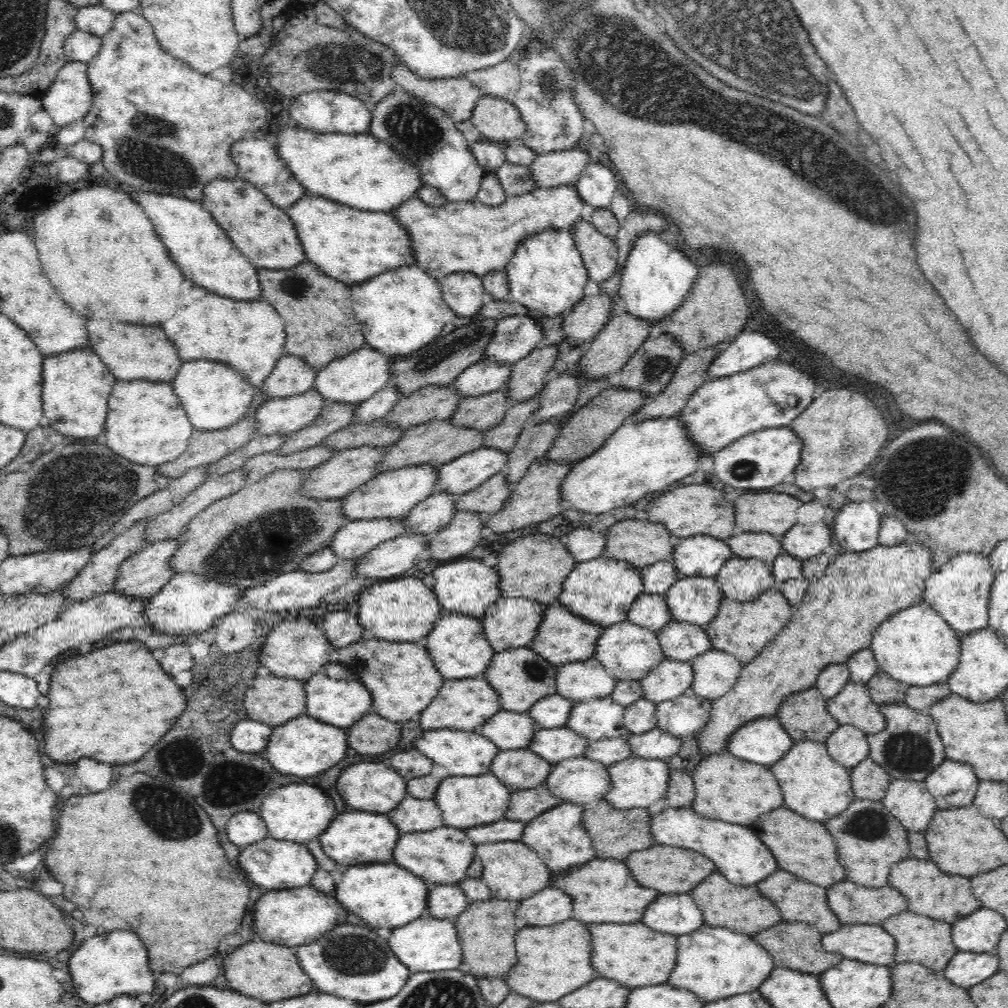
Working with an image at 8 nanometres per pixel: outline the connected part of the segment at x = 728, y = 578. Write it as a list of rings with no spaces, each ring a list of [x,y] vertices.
[[[733,556],[714,577],[724,597],[739,602],[751,601],[763,591],[778,587],[771,567],[757,558]]]

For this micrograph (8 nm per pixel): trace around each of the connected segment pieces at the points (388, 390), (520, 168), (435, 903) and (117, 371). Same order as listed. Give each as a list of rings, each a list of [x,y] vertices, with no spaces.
[[[388,383],[380,392],[358,404],[353,422],[367,423],[386,417],[401,397],[398,387]]]
[[[506,161],[502,163],[502,166],[496,168],[494,172],[504,187],[506,197],[528,194],[528,192],[537,189],[536,179],[532,177],[529,166],[512,164]]]
[[[457,884],[430,886],[427,907],[432,917],[453,920],[469,906],[464,891]]]
[[[88,320],[88,340],[92,350],[102,358],[102,362],[120,380],[160,380],[172,382],[182,366],[178,350],[166,338],[166,334],[156,326],[134,326],[116,320]]]

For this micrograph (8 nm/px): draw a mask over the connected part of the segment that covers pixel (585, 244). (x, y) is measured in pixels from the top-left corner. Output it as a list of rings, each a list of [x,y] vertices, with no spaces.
[[[584,219],[575,222],[571,233],[589,278],[599,283],[612,278],[619,260],[615,241]]]

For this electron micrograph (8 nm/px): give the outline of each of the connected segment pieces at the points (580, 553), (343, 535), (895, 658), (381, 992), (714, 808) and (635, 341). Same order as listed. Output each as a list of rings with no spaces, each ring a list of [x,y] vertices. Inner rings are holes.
[[[576,528],[566,539],[569,553],[577,562],[586,562],[598,558],[606,546],[606,533]]]
[[[396,518],[350,521],[330,542],[330,549],[341,559],[358,559],[383,542],[406,534],[405,524]]]
[[[924,601],[908,608],[896,611],[874,631],[870,649],[873,650],[879,671],[889,674],[894,680],[909,687],[924,687],[946,681],[954,672],[960,658],[960,635],[930,605]]]
[[[350,923],[335,926],[312,944],[298,948],[298,962],[312,983],[324,994],[370,1004],[394,998],[410,980],[408,968],[392,953],[388,940],[376,935],[369,926]]]
[[[728,752],[702,758],[690,775],[695,784],[695,797],[690,807],[709,819],[748,826],[761,814],[784,805],[781,786],[770,766],[757,765]]]
[[[626,311],[623,314],[612,314],[606,326],[595,336],[590,348],[582,356],[577,376],[598,379],[608,376],[615,370],[622,370],[629,358],[632,358],[632,355],[642,346],[642,342],[649,337],[651,326],[652,321],[644,321]]]

